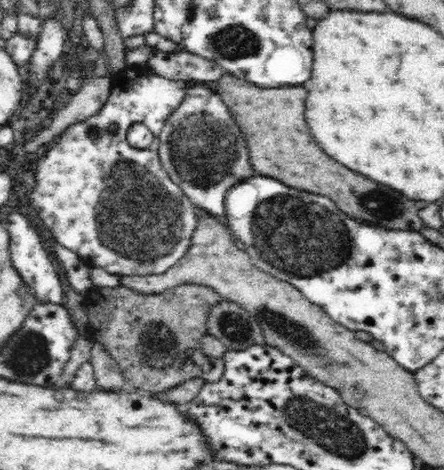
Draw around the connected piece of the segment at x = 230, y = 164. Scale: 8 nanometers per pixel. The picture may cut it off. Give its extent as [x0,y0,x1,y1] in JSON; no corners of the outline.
[159,81,254,217]

